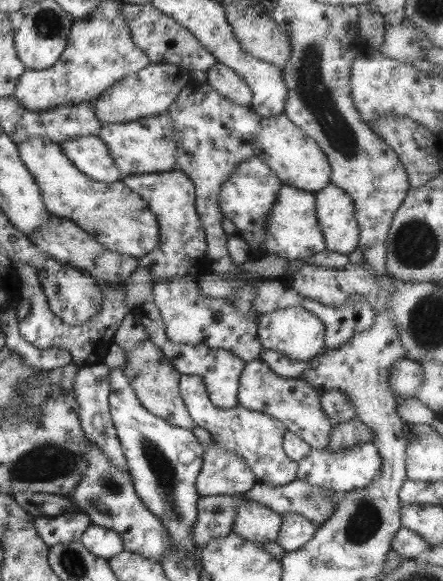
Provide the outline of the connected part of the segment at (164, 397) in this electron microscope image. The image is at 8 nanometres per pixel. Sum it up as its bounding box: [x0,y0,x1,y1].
[114,310,198,430]

